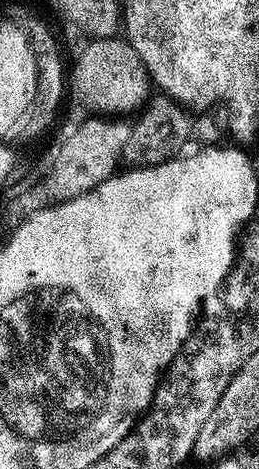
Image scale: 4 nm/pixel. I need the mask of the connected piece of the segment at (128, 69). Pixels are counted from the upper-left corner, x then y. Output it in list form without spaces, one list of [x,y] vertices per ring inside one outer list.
[[[114,37],[112,39],[90,38],[89,44],[77,55],[77,64],[73,67],[73,83],[81,94],[81,99],[90,107],[90,112],[100,113],[105,117],[125,117],[128,111],[136,112],[144,108],[151,95],[151,80],[139,53],[124,38]]]

